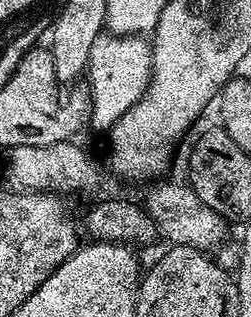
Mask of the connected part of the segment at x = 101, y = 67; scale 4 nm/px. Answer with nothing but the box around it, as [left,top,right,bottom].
[85,33,151,132]

